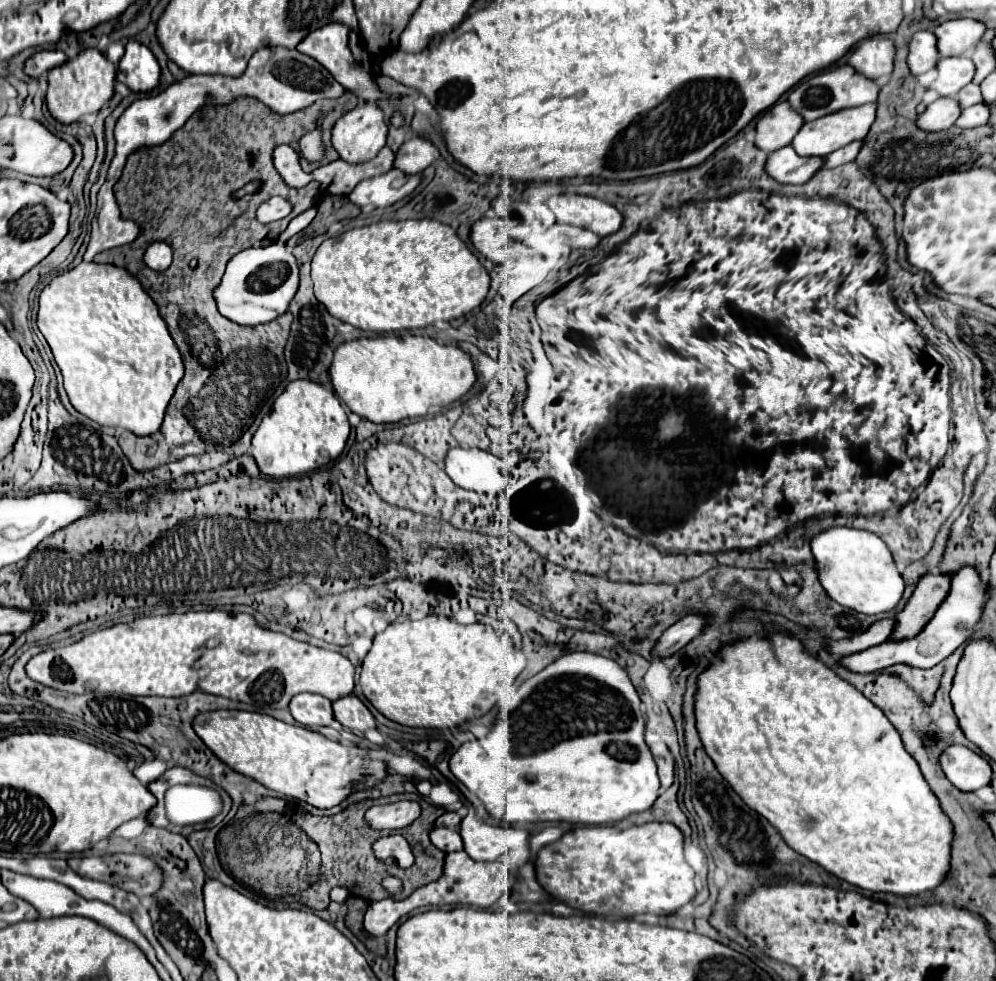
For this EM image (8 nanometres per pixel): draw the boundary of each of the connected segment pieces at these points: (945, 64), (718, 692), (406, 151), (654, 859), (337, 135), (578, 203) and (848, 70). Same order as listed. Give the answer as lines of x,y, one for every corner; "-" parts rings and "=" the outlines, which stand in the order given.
969,56
941,58
937,64
939,76
931,84
941,96
955,96
975,76
975,64
=
775,634
771,638
747,638
743,642
725,646
721,652
721,662
711,664
701,676
699,676
699,690
697,690
697,702
695,702
695,718
697,718
697,730
701,736
701,742
715,762
719,774
731,784
731,788
741,796
741,800
755,810
757,814
765,816
783,836
783,840
799,854
807,856
809,860
823,866
827,872
835,874
837,878
855,884
863,890
871,892
891,892
897,896
917,896
921,892
935,890
949,874
951,866
951,844
955,838
951,820
947,814
943,814
943,808
939,806
939,800
935,794
931,794
931,788
927,786
917,762
907,754
903,748
903,742
899,738
899,732
893,728
893,724
887,720
887,716
871,704
857,688
853,688
849,682
841,680
835,672
831,672
823,662
809,656
801,642
795,638
789,638
785,634
=
413,136
395,152
395,166
393,168
403,170
405,174
413,176
413,174
423,172
435,158
439,158
437,148
431,142
=
649,822
649,824
643,824
643,826
631,826
627,830
615,830
611,826
583,826
583,828
575,828
571,832
567,832
559,842
553,842
553,844
547,844
539,856
537,856
537,880
541,882
541,886
551,894
555,896
557,900
569,904
571,908
577,908
581,912
595,912
595,914
603,914
605,912
611,912
611,914
617,914
617,916
629,916
629,914
657,914
657,916
667,916
667,914
673,914
677,912
681,906
689,904
693,898
695,898
695,884
693,884
693,870
691,866
685,862
683,858
683,834
677,826
671,826
669,822
=
357,106
343,114
331,132
331,144
339,158
351,164
363,164
377,156
385,146
387,126
377,106
=
577,194
553,196
547,202
547,208
553,212
557,224
579,226
595,232
601,238
617,232
623,224
623,216
615,206
591,196
=
841,64
841,66
829,68
815,76
805,78
795,90
789,92
787,100
793,106
793,110
797,110
805,120
817,120
821,116
833,114
843,108
853,108
853,106
861,106
867,102
875,102
875,98
879,96
879,86
881,86
879,82
871,78
863,78
853,66

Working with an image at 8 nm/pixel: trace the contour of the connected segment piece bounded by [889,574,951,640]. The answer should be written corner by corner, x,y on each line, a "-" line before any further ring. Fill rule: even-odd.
925,574
913,596
909,598
903,612
897,616
889,640
907,640
923,630
923,626
933,618
935,610
947,596
951,586
951,576
947,574

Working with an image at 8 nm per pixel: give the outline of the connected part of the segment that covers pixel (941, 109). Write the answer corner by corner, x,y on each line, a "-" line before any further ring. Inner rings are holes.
939,98
927,106
923,114
917,116
917,126
927,132
947,130
961,116
961,106
955,98

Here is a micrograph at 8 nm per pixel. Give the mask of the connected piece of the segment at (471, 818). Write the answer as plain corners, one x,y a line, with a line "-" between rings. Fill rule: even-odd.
473,808
461,822
461,838
465,852
479,862
497,862
503,854
517,856
517,866
529,860
529,832
489,826
475,816

